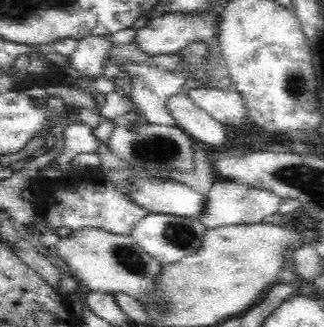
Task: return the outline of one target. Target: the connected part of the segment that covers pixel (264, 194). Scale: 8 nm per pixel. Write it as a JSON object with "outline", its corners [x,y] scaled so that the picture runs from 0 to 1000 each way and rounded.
{"outline":[[[676,544],[654,560],[648,587],[639,593],[639,627],[620,648],[614,676],[642,700],[728,685],[806,682],[821,661],[855,648],[867,612],[870,606],[833,581]]]}

